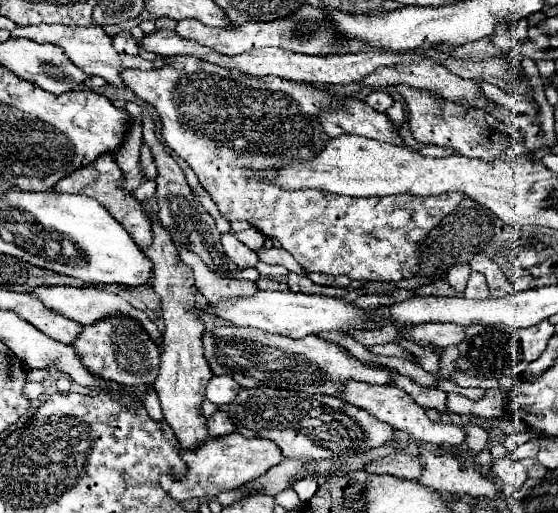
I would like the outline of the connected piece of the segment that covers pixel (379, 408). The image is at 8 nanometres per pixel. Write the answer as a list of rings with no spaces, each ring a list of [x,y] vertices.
[[[348,380],[346,384],[342,384],[340,390],[340,398],[348,400],[350,404],[366,410],[368,414],[372,414],[376,420],[390,424],[394,430],[402,430],[406,434],[410,434],[414,440],[418,442],[426,442],[426,444],[434,444],[434,446],[458,446],[464,442],[466,434],[462,428],[458,426],[450,426],[444,422],[430,422],[424,408],[420,408],[402,388],[386,384],[386,386],[378,386],[378,384],[366,384],[366,382],[356,382],[356,380]]]

